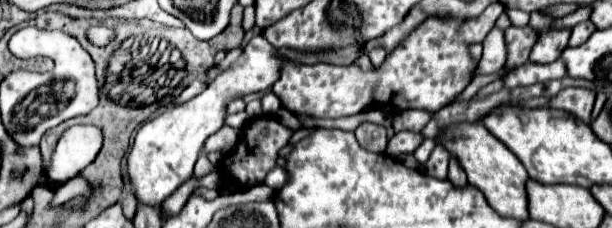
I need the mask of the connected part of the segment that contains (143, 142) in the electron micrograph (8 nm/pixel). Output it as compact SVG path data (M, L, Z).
M262 35L250 39L250 43L242 49L242 55L224 71L216 75L208 87L186 101L184 105L168 107L164 113L144 123L134 139L134 147L128 155L128 175L134 185L134 193L138 203L144 205L160 205L168 195L172 195L186 179L194 173L194 163L204 147L204 141L216 133L226 119L226 107L234 99L242 99L250 93L270 89L282 71L284 61L292 61L296 65L314 65L314 63L334 63L334 65L350 65L362 53L364 45L348 45L348 49L332 49L332 53L296 53L296 49L276 49Z

